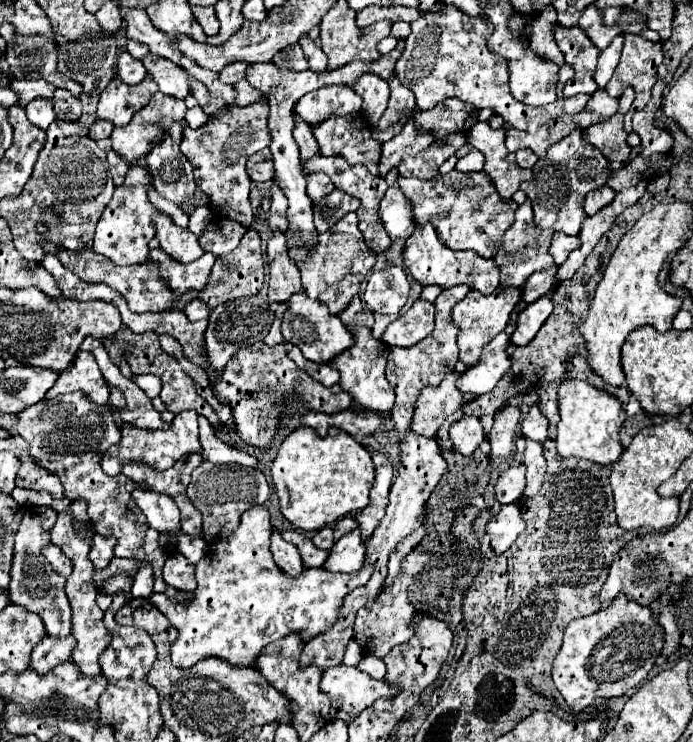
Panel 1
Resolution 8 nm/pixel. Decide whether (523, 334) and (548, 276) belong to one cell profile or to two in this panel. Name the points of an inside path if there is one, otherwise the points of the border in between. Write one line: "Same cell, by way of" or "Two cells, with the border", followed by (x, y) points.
Two cells, with the border (524, 305), (529, 305), (530, 303), (537, 301), (540, 297), (543, 297), (544, 295), (550, 295)

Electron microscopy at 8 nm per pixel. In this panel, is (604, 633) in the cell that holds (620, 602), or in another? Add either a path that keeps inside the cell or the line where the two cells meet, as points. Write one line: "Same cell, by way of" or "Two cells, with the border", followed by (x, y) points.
Same cell, by way of (614, 618)

